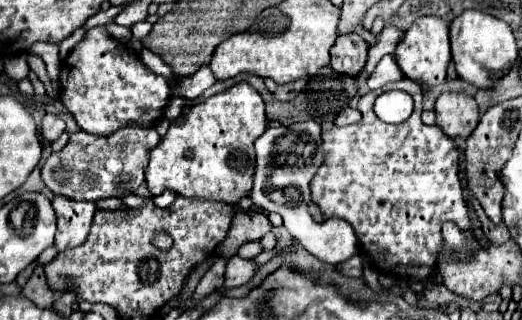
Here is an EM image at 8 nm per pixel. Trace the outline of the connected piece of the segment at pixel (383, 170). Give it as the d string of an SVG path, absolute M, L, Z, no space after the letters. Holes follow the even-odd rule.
M402 79L398 83L388 83L376 91L370 91L366 93L364 97L360 97L358 101L358 107L356 107L360 113L362 113L362 119L356 123L356 125L348 125L348 127L332 127L328 131L322 131L322 147L324 147L324 163L320 165L320 169L316 171L316 177L312 177L312 183L310 183L310 189L312 189L312 201L320 207L324 219L332 219L332 217L338 217L338 219L344 219L352 225L356 237L358 237L358 243L360 243L360 253L366 255L366 261L370 263L370 267L378 273L386 273L386 275L396 275L400 279L420 279L420 281L426 281L430 279L432 275L436 275L438 271L438 263L440 263L440 255L444 251L444 241L442 241L442 223L446 221L454 221L458 227L464 229L464 233L468 233L472 229L472 219L470 219L470 211L468 211L468 205L466 205L466 199L464 199L464 191L462 191L462 183L460 183L460 151L454 143L454 139L446 137L436 125L434 127L428 127L422 123L420 115L422 115L422 87L410 79ZM388 89L402 89L406 91L408 95L412 95L414 99L414 113L400 125L388 125L384 121L380 121L372 109L374 105L374 99L378 95L382 95L384 91Z

